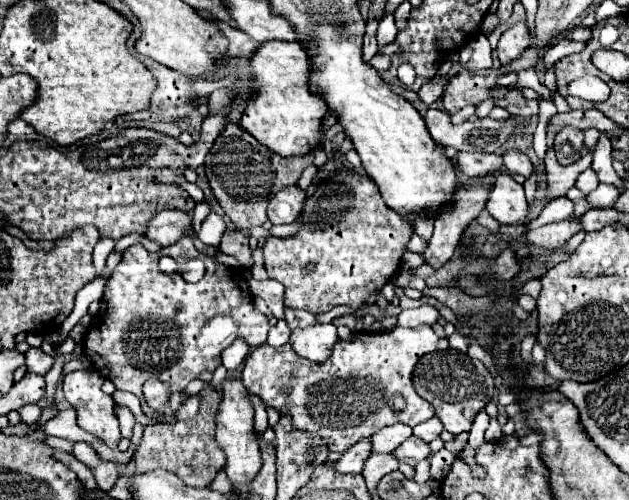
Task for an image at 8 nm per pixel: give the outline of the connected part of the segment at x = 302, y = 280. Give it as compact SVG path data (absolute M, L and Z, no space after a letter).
M339 171L343 179L329 177L327 181L315 183L311 193L305 197L301 215L297 217L299 231L291 237L269 237L263 253L267 275L285 287L285 305L305 309L309 313L325 313L337 305L359 309L365 305L369 295L389 283L399 271L401 257L407 251L407 243L413 235L413 223L409 215L397 215L387 203L383 203L377 185L357 171Z

